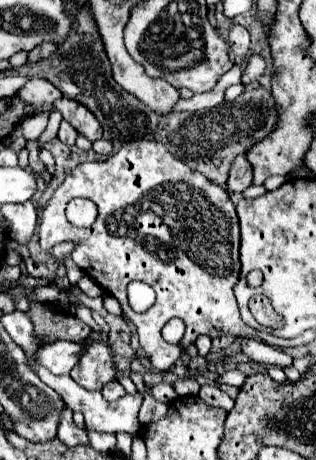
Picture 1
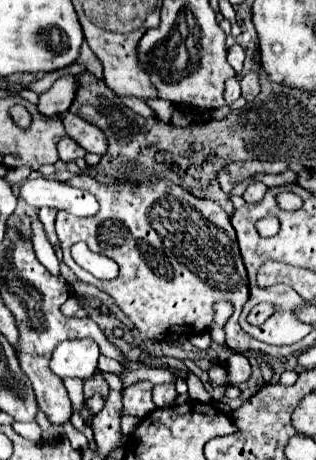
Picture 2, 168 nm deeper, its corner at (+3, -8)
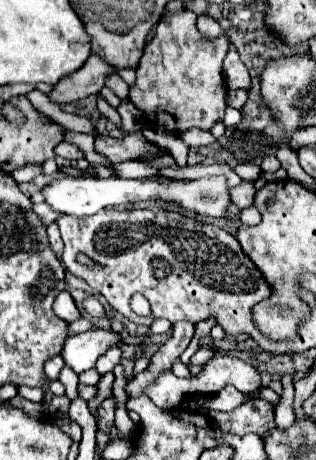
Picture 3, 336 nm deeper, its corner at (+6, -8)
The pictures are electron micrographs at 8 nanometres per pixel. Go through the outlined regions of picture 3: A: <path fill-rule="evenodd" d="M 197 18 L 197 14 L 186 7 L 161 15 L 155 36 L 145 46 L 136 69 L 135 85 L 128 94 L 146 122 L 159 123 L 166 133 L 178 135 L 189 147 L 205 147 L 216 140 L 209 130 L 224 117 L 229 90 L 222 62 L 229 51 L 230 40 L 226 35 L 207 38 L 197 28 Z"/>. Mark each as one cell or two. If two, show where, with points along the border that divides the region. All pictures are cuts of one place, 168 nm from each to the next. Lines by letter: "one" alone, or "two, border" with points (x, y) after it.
A: two, border (208, 131), (194, 126), (178, 135)

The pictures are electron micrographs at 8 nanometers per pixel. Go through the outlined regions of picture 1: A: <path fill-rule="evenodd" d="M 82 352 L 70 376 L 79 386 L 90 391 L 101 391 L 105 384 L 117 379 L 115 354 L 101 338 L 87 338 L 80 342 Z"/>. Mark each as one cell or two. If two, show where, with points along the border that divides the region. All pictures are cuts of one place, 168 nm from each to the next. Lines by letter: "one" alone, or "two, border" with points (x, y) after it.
A: one

